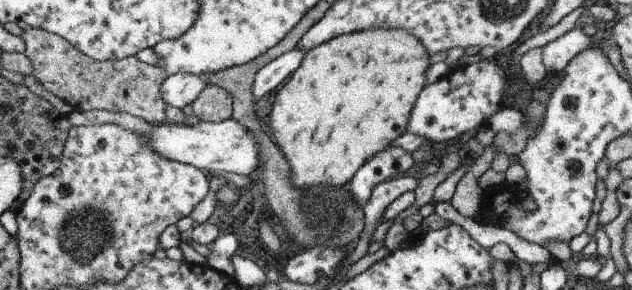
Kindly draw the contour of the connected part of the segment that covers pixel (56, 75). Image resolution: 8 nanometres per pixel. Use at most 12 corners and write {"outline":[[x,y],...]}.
{"outline":[[60,35],[21,37],[36,80],[75,110],[166,119],[168,74],[97,61]]}

